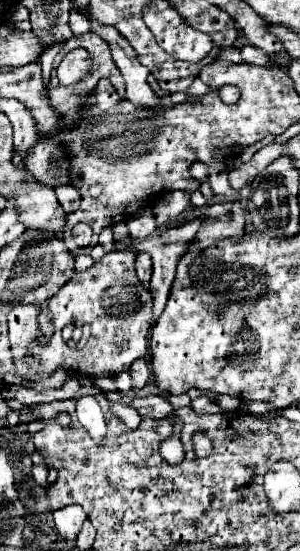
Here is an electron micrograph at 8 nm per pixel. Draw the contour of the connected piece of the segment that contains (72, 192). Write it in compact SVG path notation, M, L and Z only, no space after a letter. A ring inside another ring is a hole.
M72 184L56 185L56 195L58 195L58 201L66 213L72 213L79 209L81 198Z

